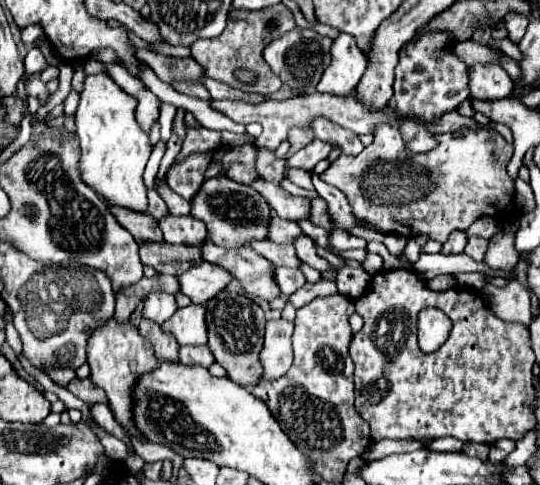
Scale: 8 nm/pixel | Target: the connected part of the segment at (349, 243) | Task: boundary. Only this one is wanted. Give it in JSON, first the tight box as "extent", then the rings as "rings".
{"extent":[330,230,366,252],"rings":[[[332,230],[330,232],[330,244],[336,252],[344,252],[344,250],[350,250],[350,248],[364,248],[366,242],[364,242],[364,238],[352,236],[346,230]]]}

